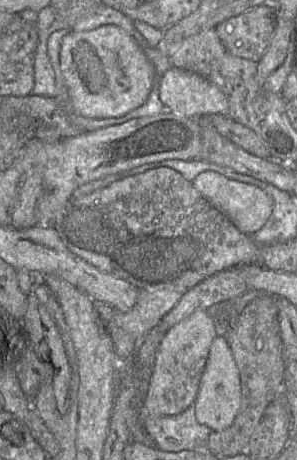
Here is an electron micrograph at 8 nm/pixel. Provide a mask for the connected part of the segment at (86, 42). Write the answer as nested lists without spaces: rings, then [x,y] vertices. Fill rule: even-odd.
[[[104,25],[88,31],[69,30],[60,51],[60,67],[71,102],[71,112],[86,118],[117,118],[140,107],[148,99],[156,72],[144,50],[122,28]]]

